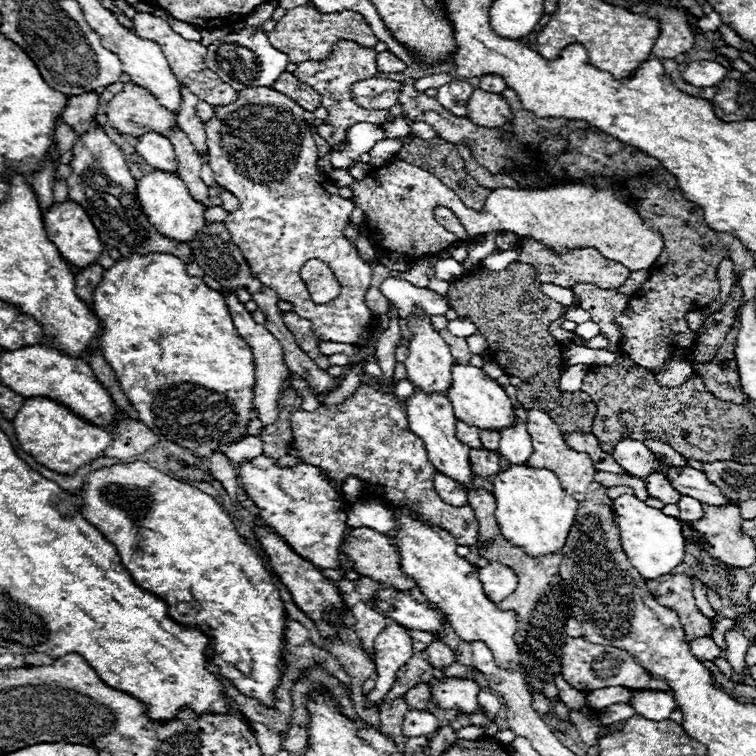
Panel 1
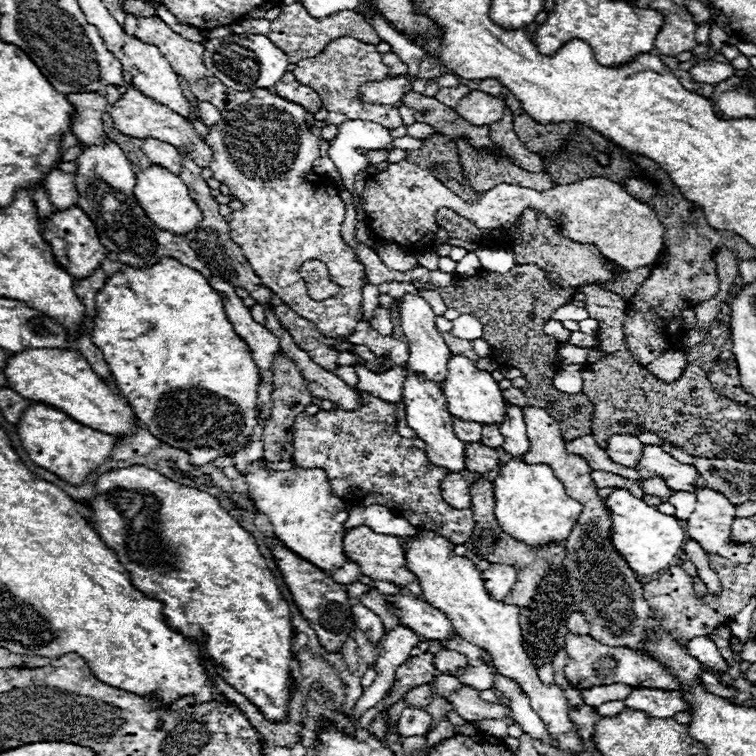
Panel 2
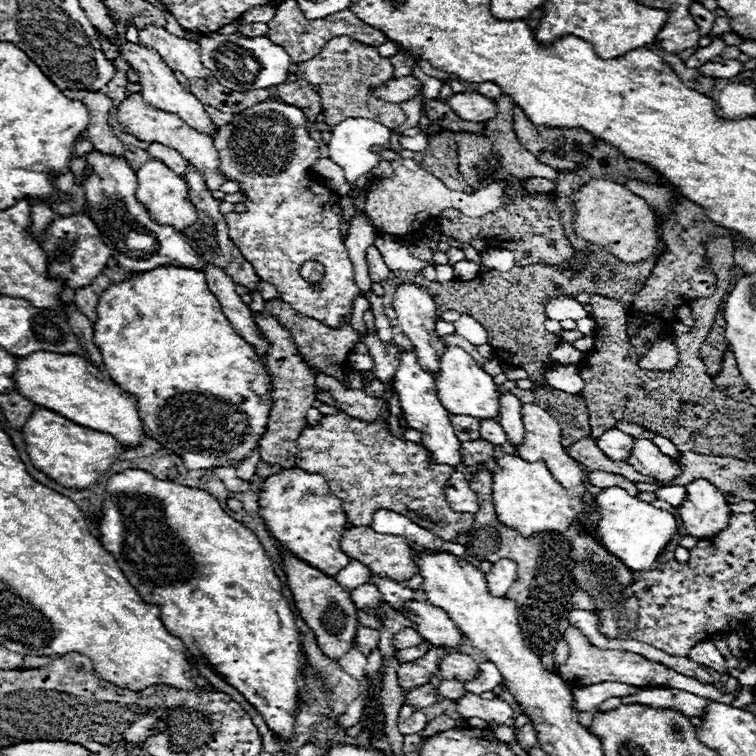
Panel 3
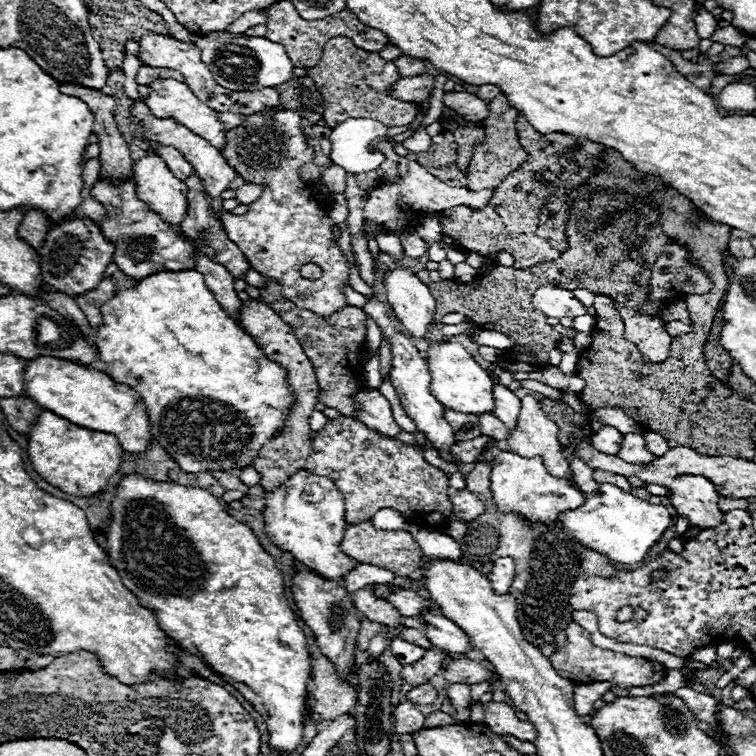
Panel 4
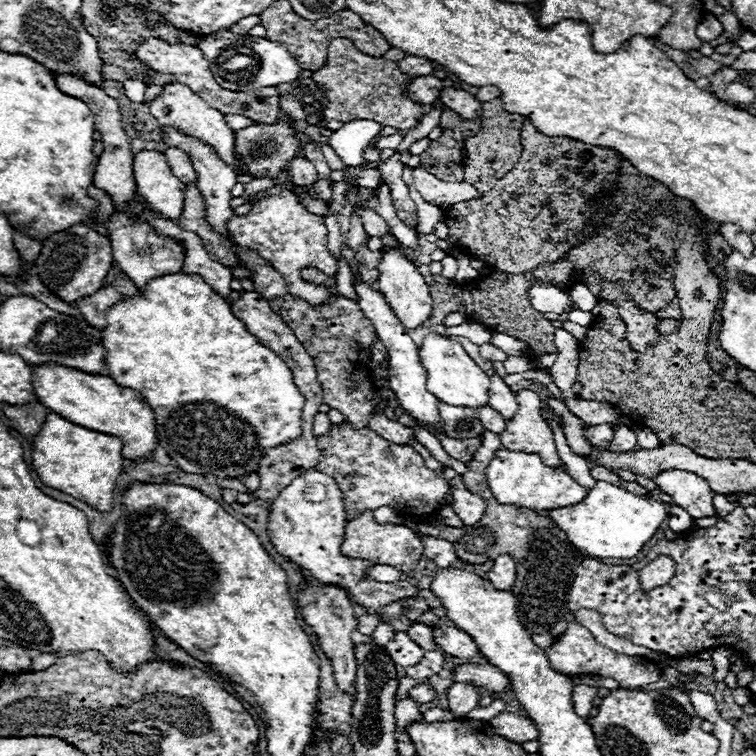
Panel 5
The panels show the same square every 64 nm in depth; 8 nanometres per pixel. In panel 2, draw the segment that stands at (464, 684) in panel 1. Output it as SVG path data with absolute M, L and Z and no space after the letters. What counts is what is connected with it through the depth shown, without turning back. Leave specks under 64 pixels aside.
M462 686L460 690L456 690L448 700L454 706L454 710L468 722L484 720L484 718L500 720L500 718L506 718L506 714L510 712L508 706L488 704L488 702L480 700L478 692L474 688L468 688L468 686Z

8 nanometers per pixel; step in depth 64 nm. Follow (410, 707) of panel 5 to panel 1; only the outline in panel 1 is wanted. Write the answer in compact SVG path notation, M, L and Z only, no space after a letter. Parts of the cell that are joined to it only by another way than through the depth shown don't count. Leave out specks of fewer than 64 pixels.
M408 710L402 722L402 732L404 736L428 736L438 728L436 716L432 716L426 710Z

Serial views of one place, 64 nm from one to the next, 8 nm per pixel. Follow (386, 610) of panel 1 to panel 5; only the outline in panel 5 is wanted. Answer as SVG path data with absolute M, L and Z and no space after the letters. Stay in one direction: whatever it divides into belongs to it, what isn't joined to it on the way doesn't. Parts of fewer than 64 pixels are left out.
M434 626L434 640L446 654L454 658L472 660L480 656L480 650L474 640L456 626Z

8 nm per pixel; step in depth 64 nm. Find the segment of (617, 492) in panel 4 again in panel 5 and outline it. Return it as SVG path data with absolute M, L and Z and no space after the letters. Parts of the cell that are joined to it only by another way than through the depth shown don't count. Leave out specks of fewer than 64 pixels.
M598 480L580 504L550 508L542 514L550 518L574 546L598 558L634 558L668 516L666 506L660 500L634 496L628 490L604 480Z

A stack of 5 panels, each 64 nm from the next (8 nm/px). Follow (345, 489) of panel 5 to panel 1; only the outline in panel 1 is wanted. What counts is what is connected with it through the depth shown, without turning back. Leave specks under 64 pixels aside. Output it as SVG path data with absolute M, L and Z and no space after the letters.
M362 384L342 404L322 404L316 412L294 412L292 434L294 456L300 456L302 464L322 468L338 484L344 484L348 476L356 476L368 488L382 486L382 492L378 496L374 494L380 502L400 508L408 506L414 518L446 530L456 544L476 544L478 520L474 518L474 512L468 506L450 506L436 494L436 468L428 460L424 442L410 432L406 406L398 396L376 390L376 386Z

